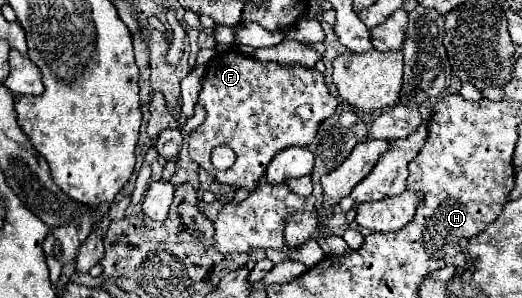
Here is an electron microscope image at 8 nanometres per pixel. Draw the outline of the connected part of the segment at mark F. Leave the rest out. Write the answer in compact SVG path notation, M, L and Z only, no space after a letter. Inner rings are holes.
M238 51L218 53L208 61L198 101L204 105L208 119L192 131L188 143L190 157L218 183L246 191L260 185L266 167L276 153L294 145L310 145L320 123L328 119L338 105L320 71L308 67L284 67ZM218 145L228 145L236 153L234 165L226 171L214 169L210 161L210 153Z

